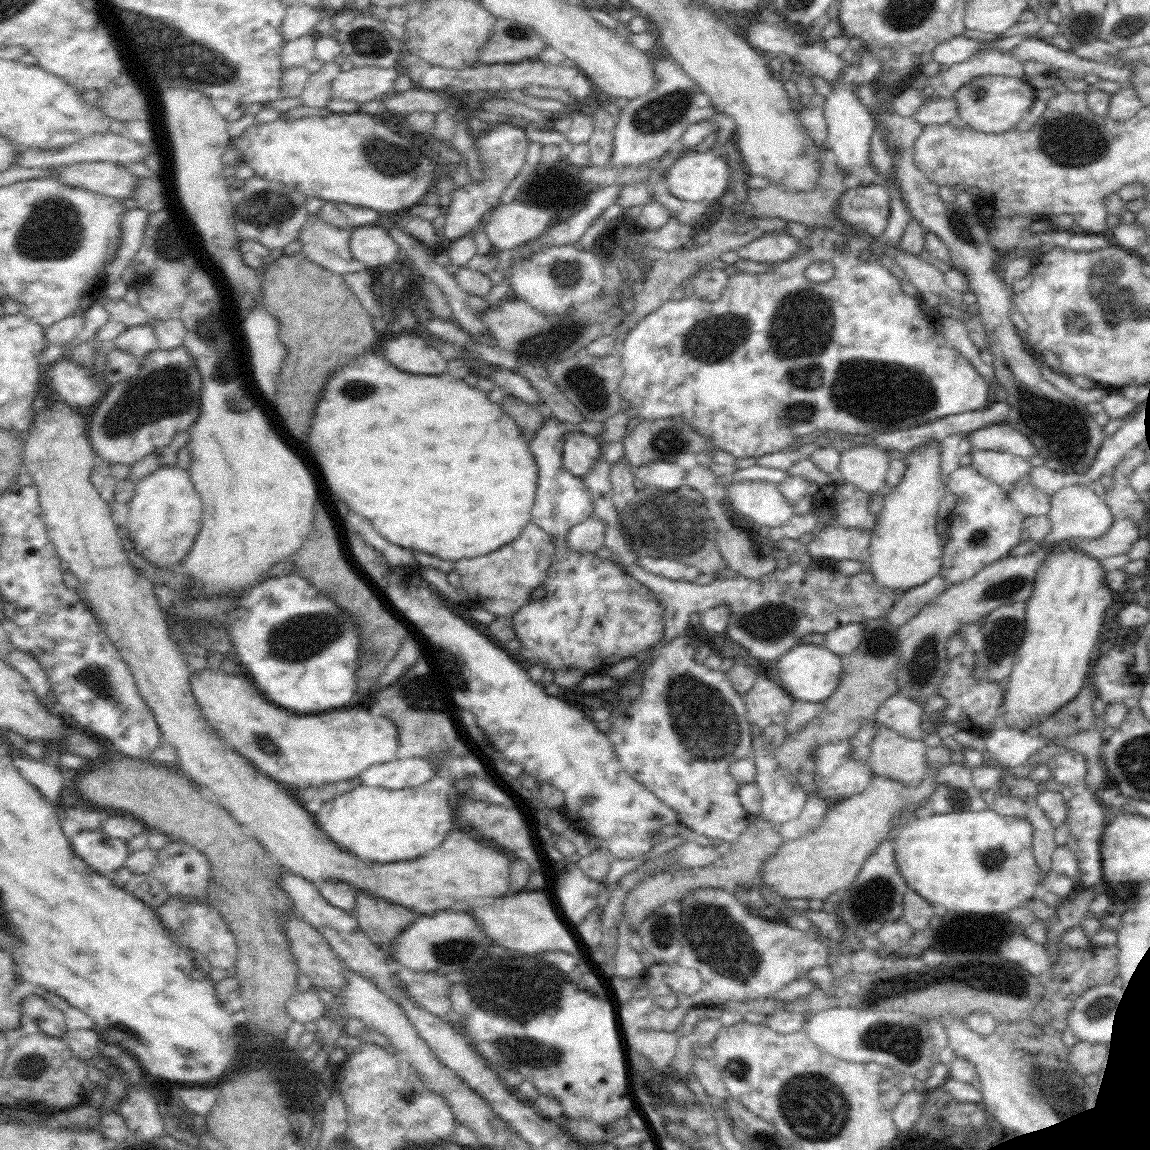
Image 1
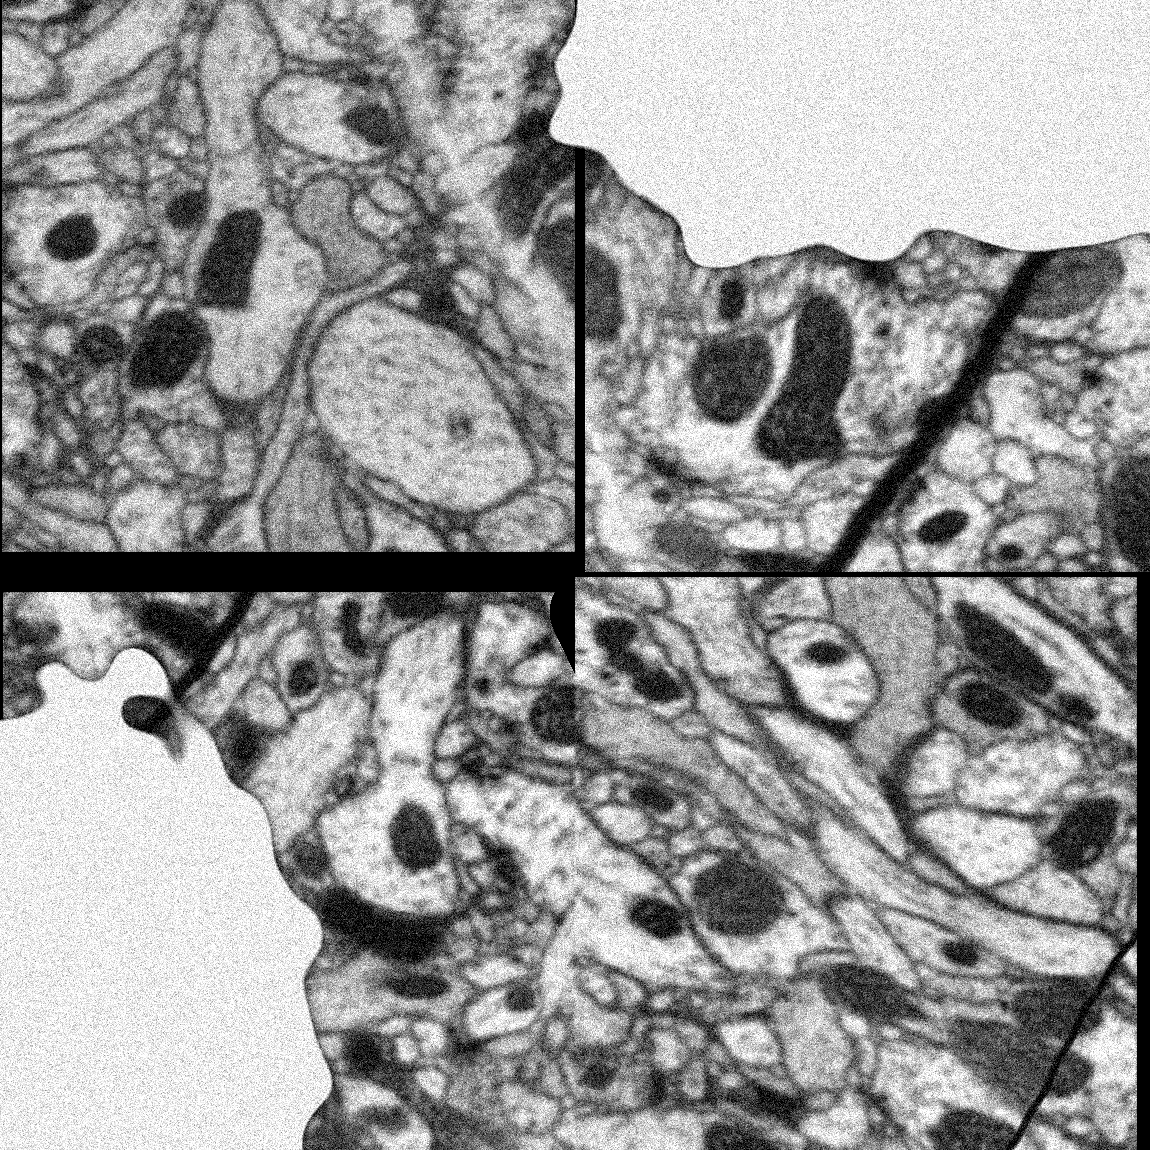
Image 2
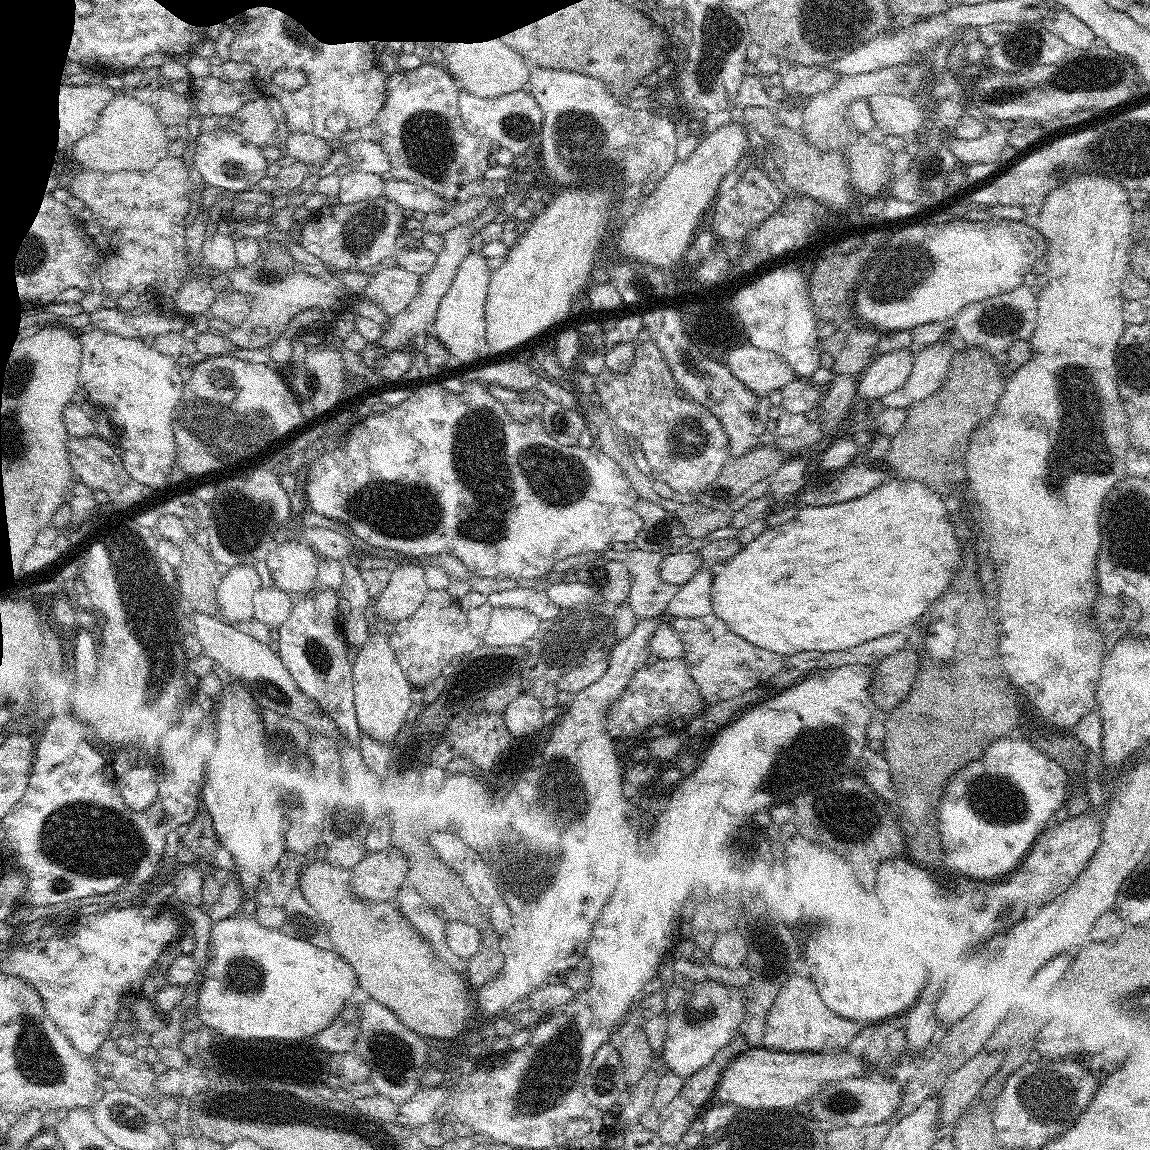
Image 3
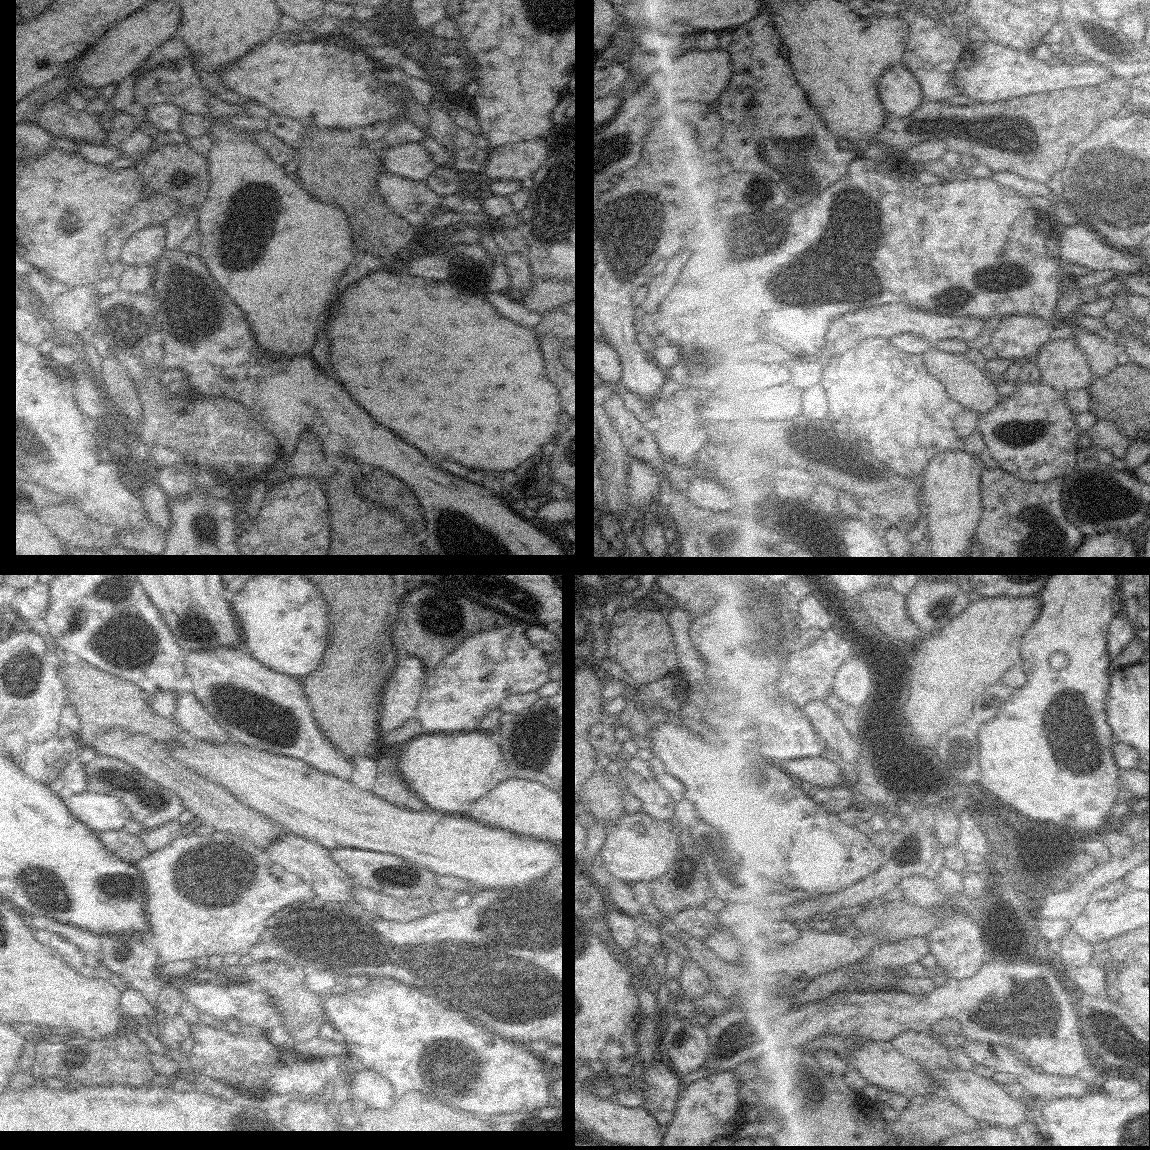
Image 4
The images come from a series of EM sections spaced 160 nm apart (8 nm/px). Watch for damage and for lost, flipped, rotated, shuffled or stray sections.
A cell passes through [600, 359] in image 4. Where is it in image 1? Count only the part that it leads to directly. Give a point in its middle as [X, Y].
[579, 452]

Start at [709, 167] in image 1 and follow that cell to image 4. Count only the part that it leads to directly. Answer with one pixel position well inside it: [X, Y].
[699, 76]

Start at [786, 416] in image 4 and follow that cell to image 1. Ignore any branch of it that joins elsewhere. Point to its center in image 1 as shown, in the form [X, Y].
[762, 503]

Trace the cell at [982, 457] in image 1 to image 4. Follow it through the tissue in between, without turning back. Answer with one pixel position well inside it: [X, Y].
[1063, 366]

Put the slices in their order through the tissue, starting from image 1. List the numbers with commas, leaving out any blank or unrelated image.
1, 3, 2, 4

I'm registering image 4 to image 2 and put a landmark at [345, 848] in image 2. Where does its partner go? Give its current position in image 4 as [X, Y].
[996, 754]

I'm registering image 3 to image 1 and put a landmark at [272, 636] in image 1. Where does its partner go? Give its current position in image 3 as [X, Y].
[1012, 796]

